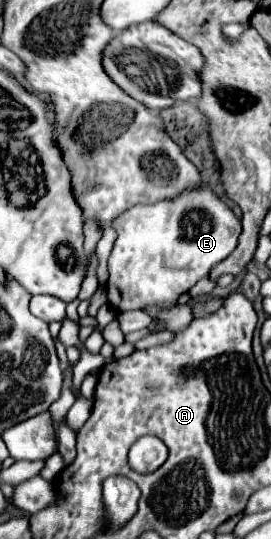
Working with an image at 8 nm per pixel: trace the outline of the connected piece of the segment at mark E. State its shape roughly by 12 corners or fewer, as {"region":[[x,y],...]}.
{"region":[[207,185],[113,219],[107,299],[171,305],[241,221]]}

